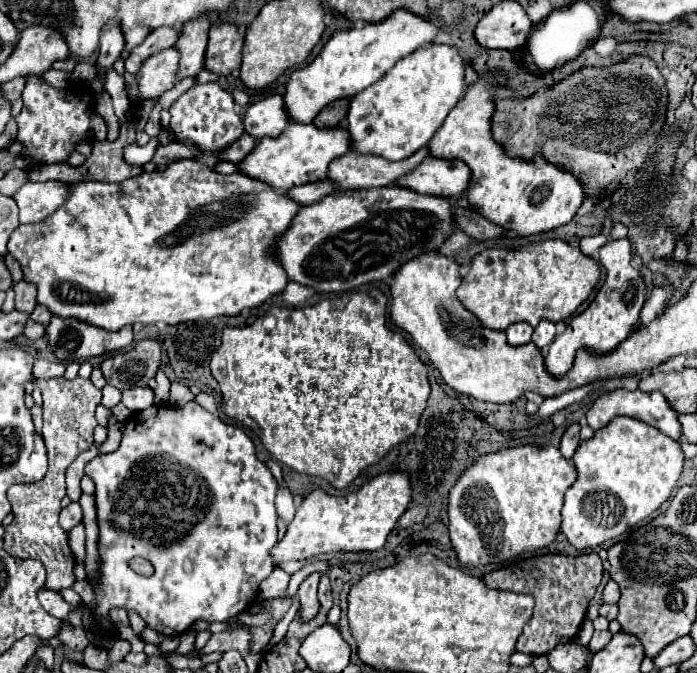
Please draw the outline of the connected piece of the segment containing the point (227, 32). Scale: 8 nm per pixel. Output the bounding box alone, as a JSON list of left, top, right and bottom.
[205,22,243,76]

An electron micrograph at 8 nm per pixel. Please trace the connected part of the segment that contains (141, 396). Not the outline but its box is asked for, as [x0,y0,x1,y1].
[121,386,153,412]

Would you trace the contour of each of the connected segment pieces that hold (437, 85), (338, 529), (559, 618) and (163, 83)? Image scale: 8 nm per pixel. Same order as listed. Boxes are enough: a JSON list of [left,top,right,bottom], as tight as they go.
[[313,44,465,162],[271,472,411,566],[485,552,603,656],[131,48,179,112]]

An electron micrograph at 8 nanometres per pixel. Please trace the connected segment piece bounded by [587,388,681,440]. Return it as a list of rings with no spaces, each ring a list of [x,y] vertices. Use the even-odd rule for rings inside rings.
[[[611,390],[611,392],[605,392],[601,394],[595,404],[589,408],[587,412],[587,424],[593,428],[593,430],[599,430],[603,428],[605,424],[609,424],[613,418],[617,416],[629,416],[629,418],[637,418],[637,420],[643,420],[655,428],[659,428],[663,434],[667,434],[669,438],[673,440],[679,440],[681,438],[681,424],[679,424],[679,414],[673,412],[673,408],[669,406],[669,402],[665,400],[665,396],[661,396],[659,392],[651,392],[651,394],[645,394],[641,390],[635,390],[635,392],[629,392],[629,390]]]

